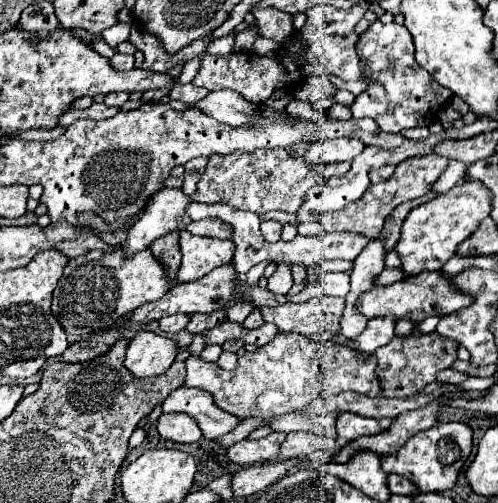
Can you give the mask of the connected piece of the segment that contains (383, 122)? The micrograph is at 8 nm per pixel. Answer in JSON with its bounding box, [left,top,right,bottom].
[351,21,453,133]

